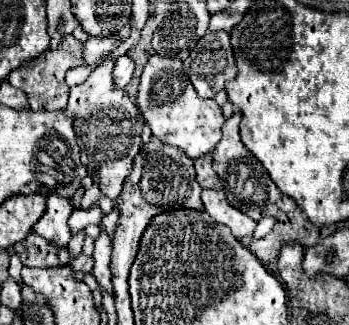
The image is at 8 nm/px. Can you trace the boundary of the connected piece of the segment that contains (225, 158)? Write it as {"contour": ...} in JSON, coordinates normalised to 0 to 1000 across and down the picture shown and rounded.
{"contour":[[[673,345],[645,382],[639,382],[639,425],[622,437],[610,455],[610,517],[622,542],[639,560],[645,603],[662,634],[691,646],[725,677],[748,677],[759,665],[794,665],[794,615],[805,609],[799,578],[782,566],[771,529],[754,517],[754,505],[696,449],[685,425],[685,375],[691,375],[691,345]]]}

